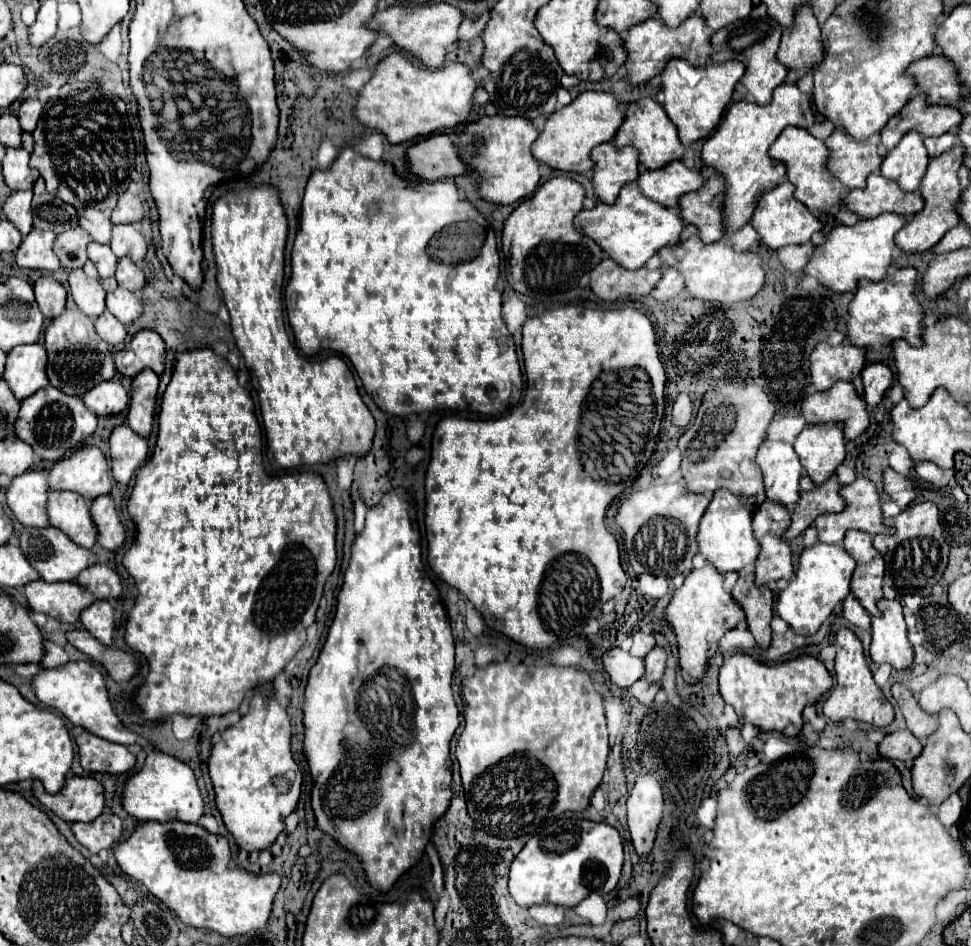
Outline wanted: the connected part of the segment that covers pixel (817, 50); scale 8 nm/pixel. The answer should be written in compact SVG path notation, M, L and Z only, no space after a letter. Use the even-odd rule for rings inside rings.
M808 5L796 9L792 27L782 31L782 43L778 49L778 59L786 67L804 75L806 69L814 67L824 55L824 45L820 37L820 25Z

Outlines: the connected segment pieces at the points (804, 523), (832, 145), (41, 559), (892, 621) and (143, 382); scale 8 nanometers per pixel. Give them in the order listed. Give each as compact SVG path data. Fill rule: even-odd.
M808 475L800 479L800 501L796 513L792 513L792 525L784 533L784 539L794 539L804 529L808 529L814 519L822 513L840 513L846 507L844 497L840 495L840 483L836 475L832 475L822 485L816 485Z
M834 129L834 133L824 143L830 149L828 167L846 189L864 187L868 175L878 171L882 163L874 143L856 141L844 129Z
M54 527L26 529L20 535L20 549L24 551L24 555L28 555L28 561L32 563L32 567L40 571L44 581L76 581L82 569L98 563L98 557L94 551L76 545L72 539L68 539L68 535L64 535Z
M882 599L878 609L880 615L872 617L870 659L876 665L890 663L894 669L910 667L914 653L906 637L906 623L902 617L900 601Z
M142 371L132 381L130 407L128 407L128 425L140 437L148 439L154 423L158 395L158 375L154 371Z

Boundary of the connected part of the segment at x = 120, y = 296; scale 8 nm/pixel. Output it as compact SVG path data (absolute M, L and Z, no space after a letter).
M116 289L106 295L106 309L126 327L132 325L142 315L142 301L136 293L126 289Z

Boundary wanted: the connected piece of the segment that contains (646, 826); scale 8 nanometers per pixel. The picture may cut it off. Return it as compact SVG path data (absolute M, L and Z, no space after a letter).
M652 773L638 775L628 797L628 829L640 857L646 857L652 849L662 809L664 799L658 779Z

